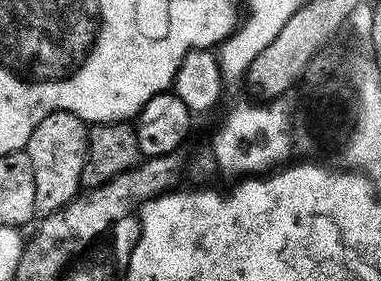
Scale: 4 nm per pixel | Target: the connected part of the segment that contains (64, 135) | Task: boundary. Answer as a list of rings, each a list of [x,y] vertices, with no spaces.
[[[59,109],[37,123],[33,135],[29,135],[27,140],[25,155],[35,172],[35,207],[40,214],[57,212],[77,196],[88,152],[89,129],[77,115]]]

